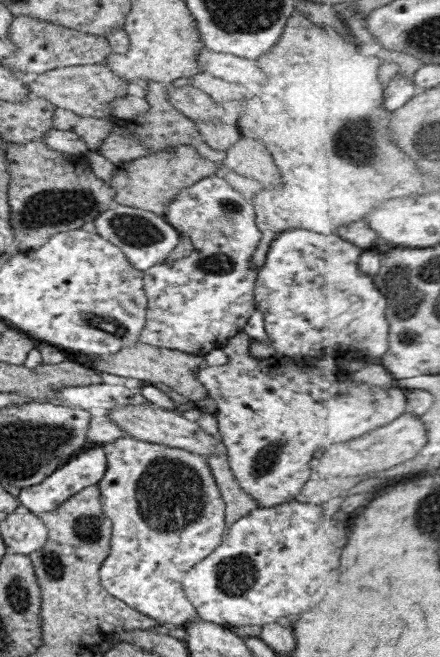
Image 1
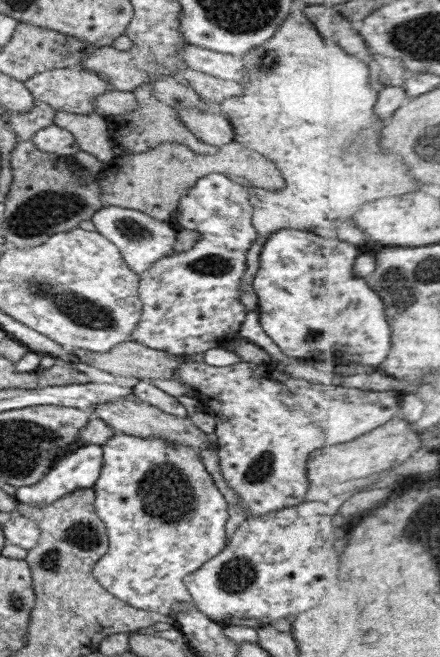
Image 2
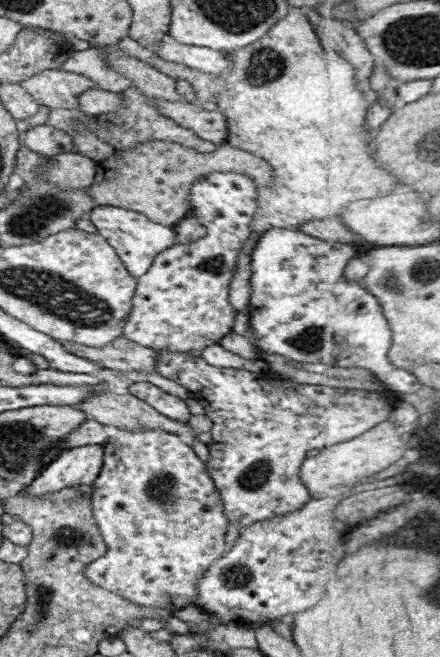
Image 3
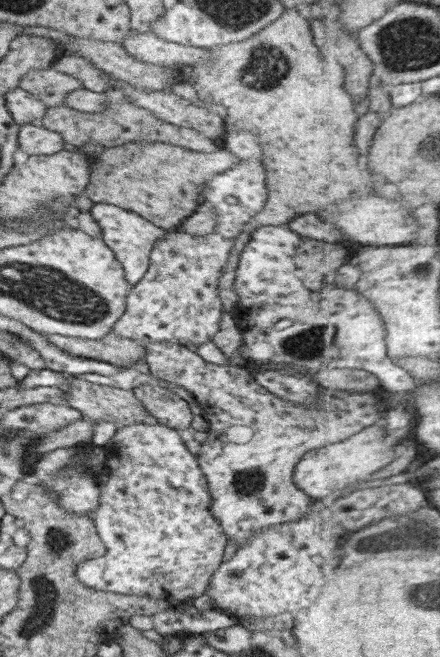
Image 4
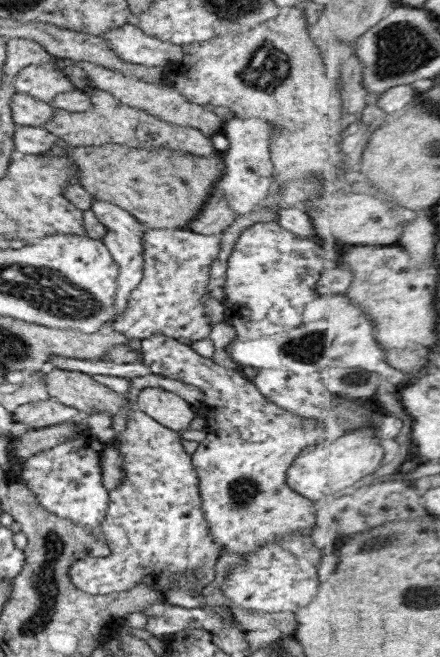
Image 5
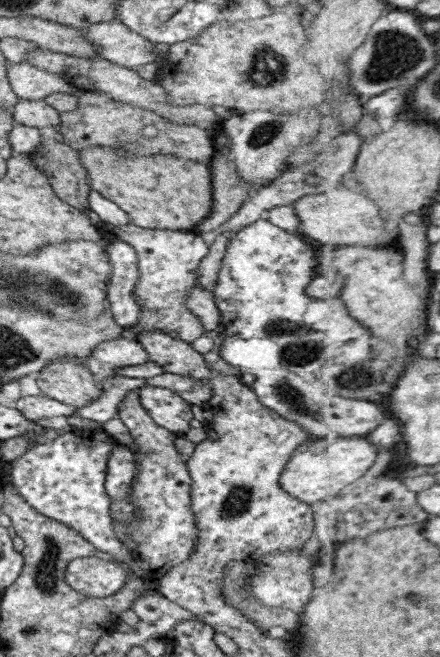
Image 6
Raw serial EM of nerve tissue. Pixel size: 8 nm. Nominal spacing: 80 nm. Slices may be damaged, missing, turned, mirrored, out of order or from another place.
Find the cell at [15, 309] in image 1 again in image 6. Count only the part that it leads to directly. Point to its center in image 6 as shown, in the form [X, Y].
[68, 280]

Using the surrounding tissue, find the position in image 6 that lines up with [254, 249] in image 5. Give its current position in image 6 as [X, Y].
[254, 249]

